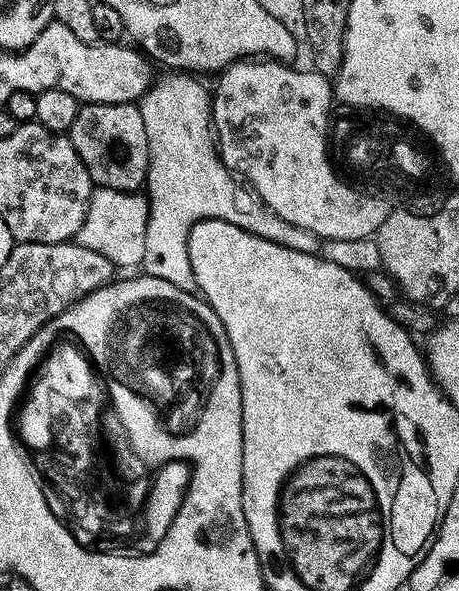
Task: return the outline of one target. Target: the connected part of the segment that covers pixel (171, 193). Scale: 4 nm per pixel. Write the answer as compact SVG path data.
M163 77L159 81L158 78L157 84L141 101L145 129L151 129L151 141L155 141L155 149L149 149L150 167L145 186L146 196L151 203L151 214L149 231L145 237L142 272L148 277L165 279L165 283L173 283L173 287L194 294L197 286L195 272L191 266L189 243L193 227L203 221L225 221L231 226L241 227L246 233L288 247L291 251L320 256L325 245L323 238L317 236L315 232L301 228L296 222L281 219L268 208L257 192L244 184L239 185L240 180L224 165L216 138L213 136L213 105L208 100L208 90L206 93L203 89L195 89L194 83L191 82L194 80L179 80L183 81L174 81L171 77Z

